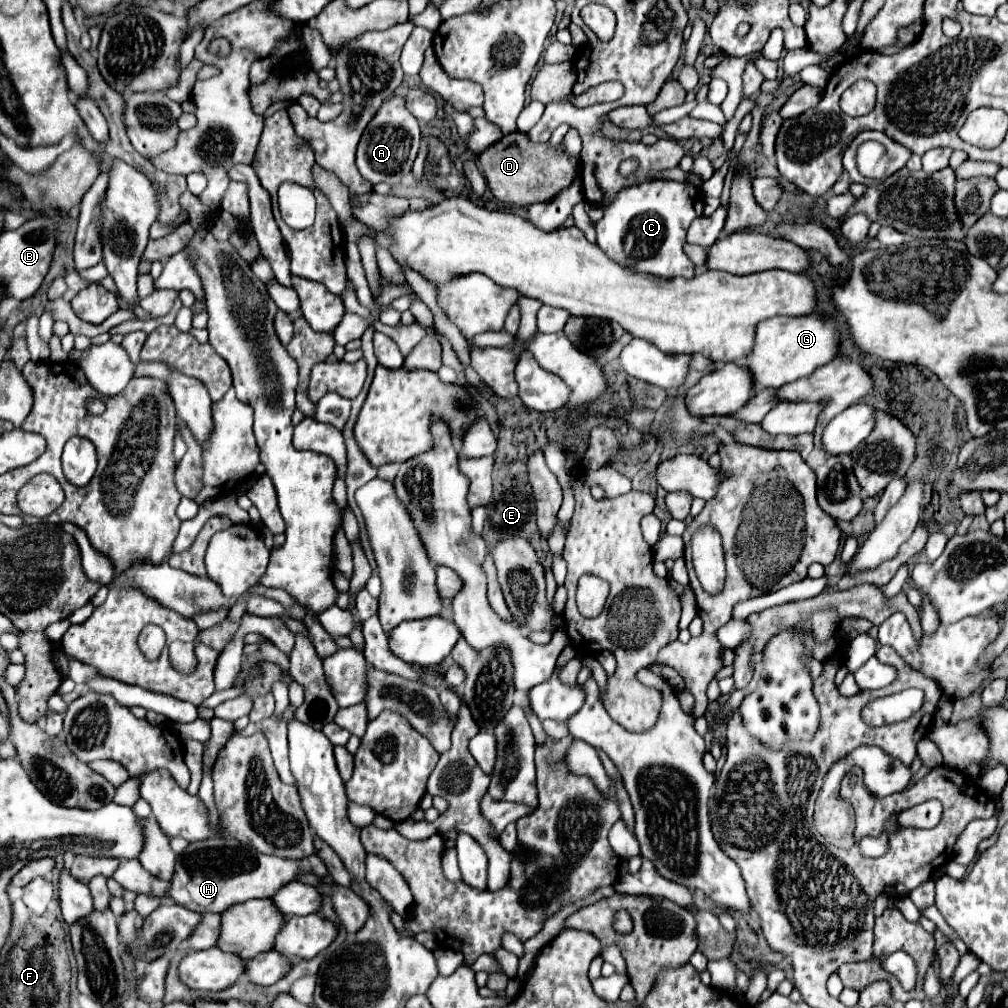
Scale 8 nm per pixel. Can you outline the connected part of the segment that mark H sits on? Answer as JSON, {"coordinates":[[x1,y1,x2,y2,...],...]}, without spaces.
{"coordinates":[[211,837,189,843,183,857,177,857,169,897,197,913,221,913,231,905,245,903,249,899,273,897,281,887,297,881,301,875,303,871,299,861,259,853,233,837]]}

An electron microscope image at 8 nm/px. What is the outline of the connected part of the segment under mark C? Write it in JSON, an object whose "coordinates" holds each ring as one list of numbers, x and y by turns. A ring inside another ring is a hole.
{"coordinates":[[655,179,641,185,633,185,605,207,605,215,595,223,597,245,603,253,623,267,631,267,637,273,649,273,655,277,691,279,695,267,683,251,685,233,695,217,703,213,703,195,697,187,667,179]]}

